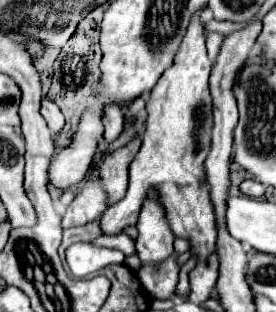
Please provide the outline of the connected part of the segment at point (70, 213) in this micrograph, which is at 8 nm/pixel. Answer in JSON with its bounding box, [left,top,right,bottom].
[61,181,105,229]

